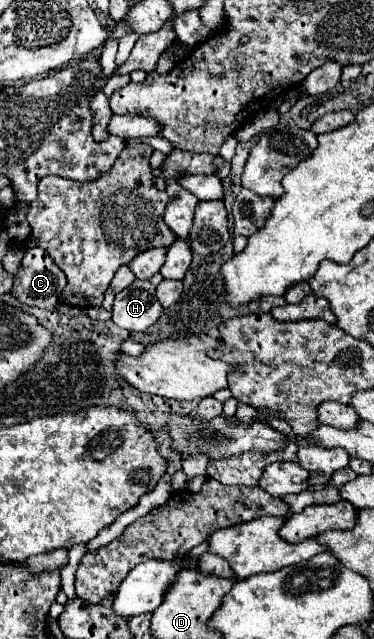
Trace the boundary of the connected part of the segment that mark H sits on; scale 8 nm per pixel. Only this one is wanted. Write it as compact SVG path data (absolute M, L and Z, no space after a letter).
M134 280L128 288L116 294L112 322L128 332L144 332L162 312L162 304L156 300L154 292L156 288L150 282Z

